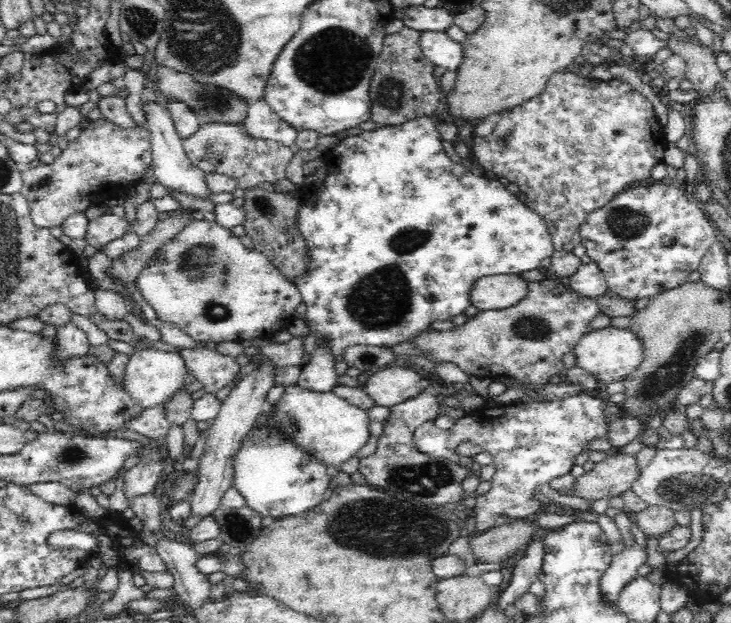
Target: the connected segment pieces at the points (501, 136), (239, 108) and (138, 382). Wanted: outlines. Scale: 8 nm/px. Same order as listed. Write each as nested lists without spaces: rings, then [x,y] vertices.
[[[564,69],[554,73],[545,84],[544,90],[537,96],[534,96],[534,98],[530,98],[519,106],[510,108],[508,111],[489,115],[487,118],[482,119],[482,122],[475,125],[471,151],[474,152],[480,168],[484,171],[490,170],[496,176],[502,176],[508,185],[518,191],[518,196],[521,201],[524,201],[526,207],[544,217],[544,222],[548,225],[548,229],[550,229],[555,250],[572,252],[576,245],[581,242],[579,235],[580,225],[584,224],[587,216],[596,209],[608,204],[618,193],[622,193],[624,188],[648,180],[651,177],[650,170],[652,170],[652,167],[663,162],[662,155],[666,150],[666,143],[664,127],[658,121],[653,105],[640,91],[634,90],[630,83],[614,77],[607,81],[599,81],[592,77],[579,76],[574,72]]]
[[[161,66],[157,70],[158,83],[156,88],[161,90],[167,98],[185,102],[185,104],[197,115],[202,123],[228,123],[238,124],[247,116],[248,102],[244,102],[239,96],[231,93],[231,90],[219,88],[213,84],[200,84],[186,72],[180,72],[167,66]]]
[[[149,349],[136,351],[130,356],[124,372],[124,382],[129,394],[138,399],[142,407],[152,408],[156,404],[164,403],[182,388],[187,374],[188,369],[180,354]]]

